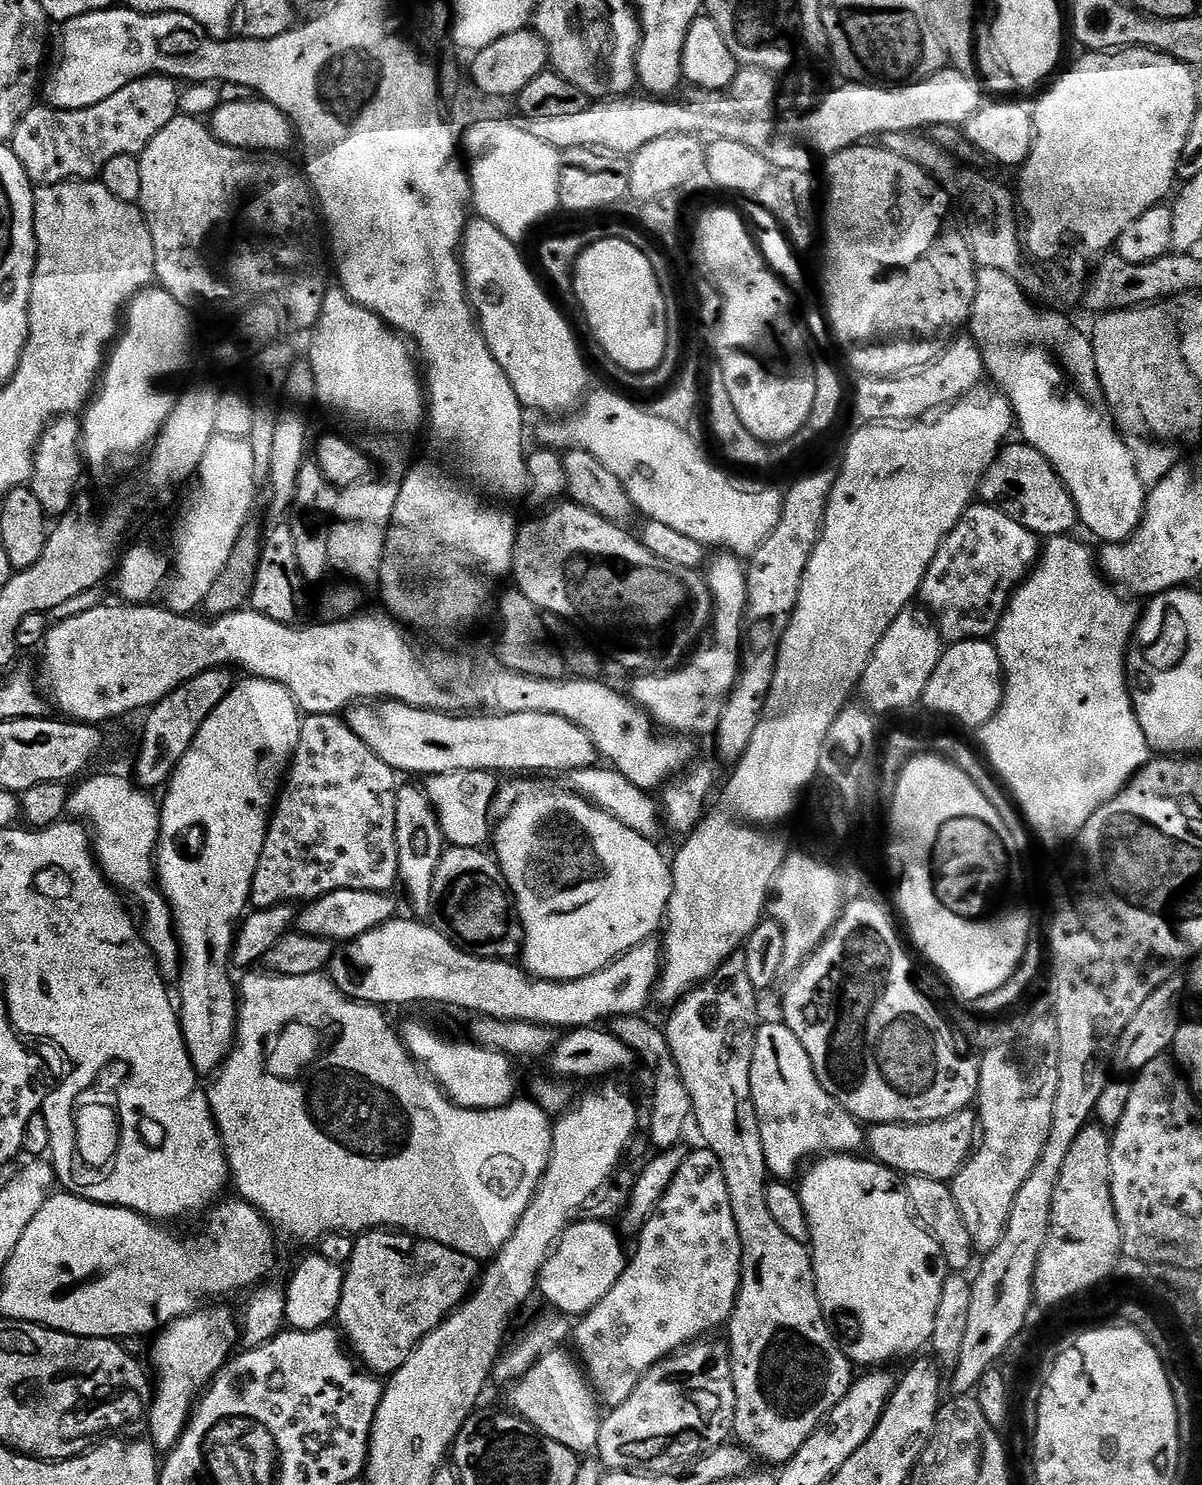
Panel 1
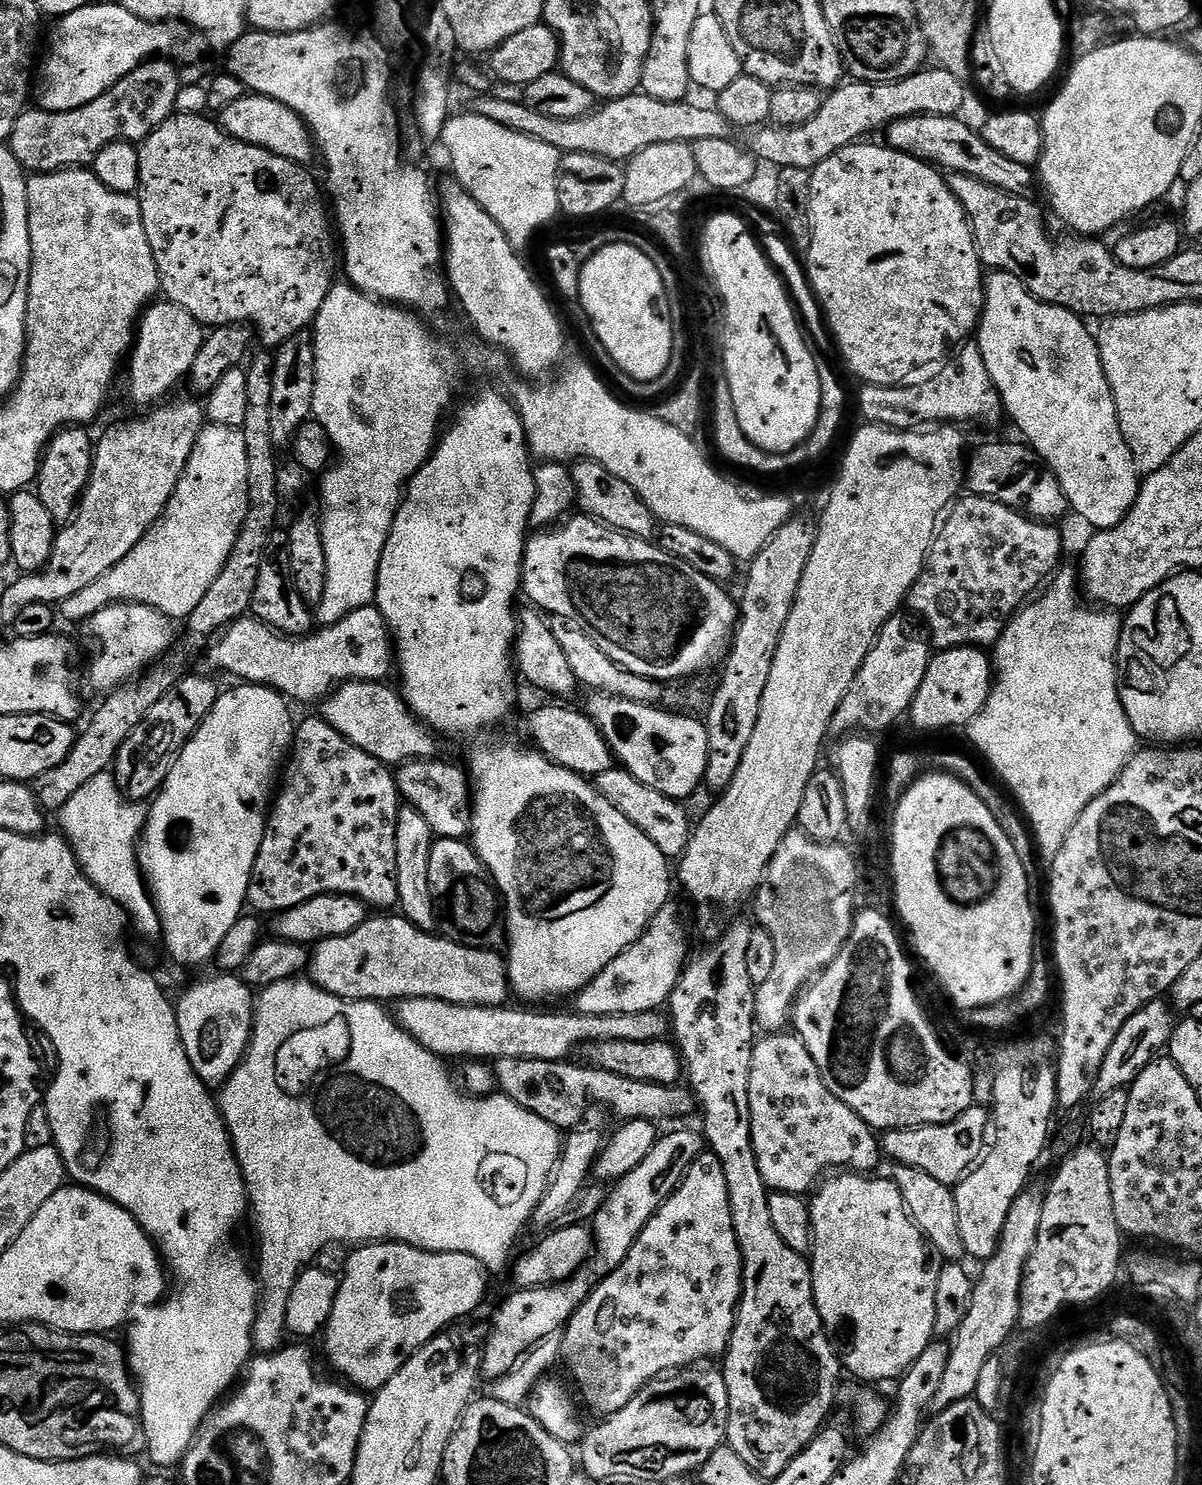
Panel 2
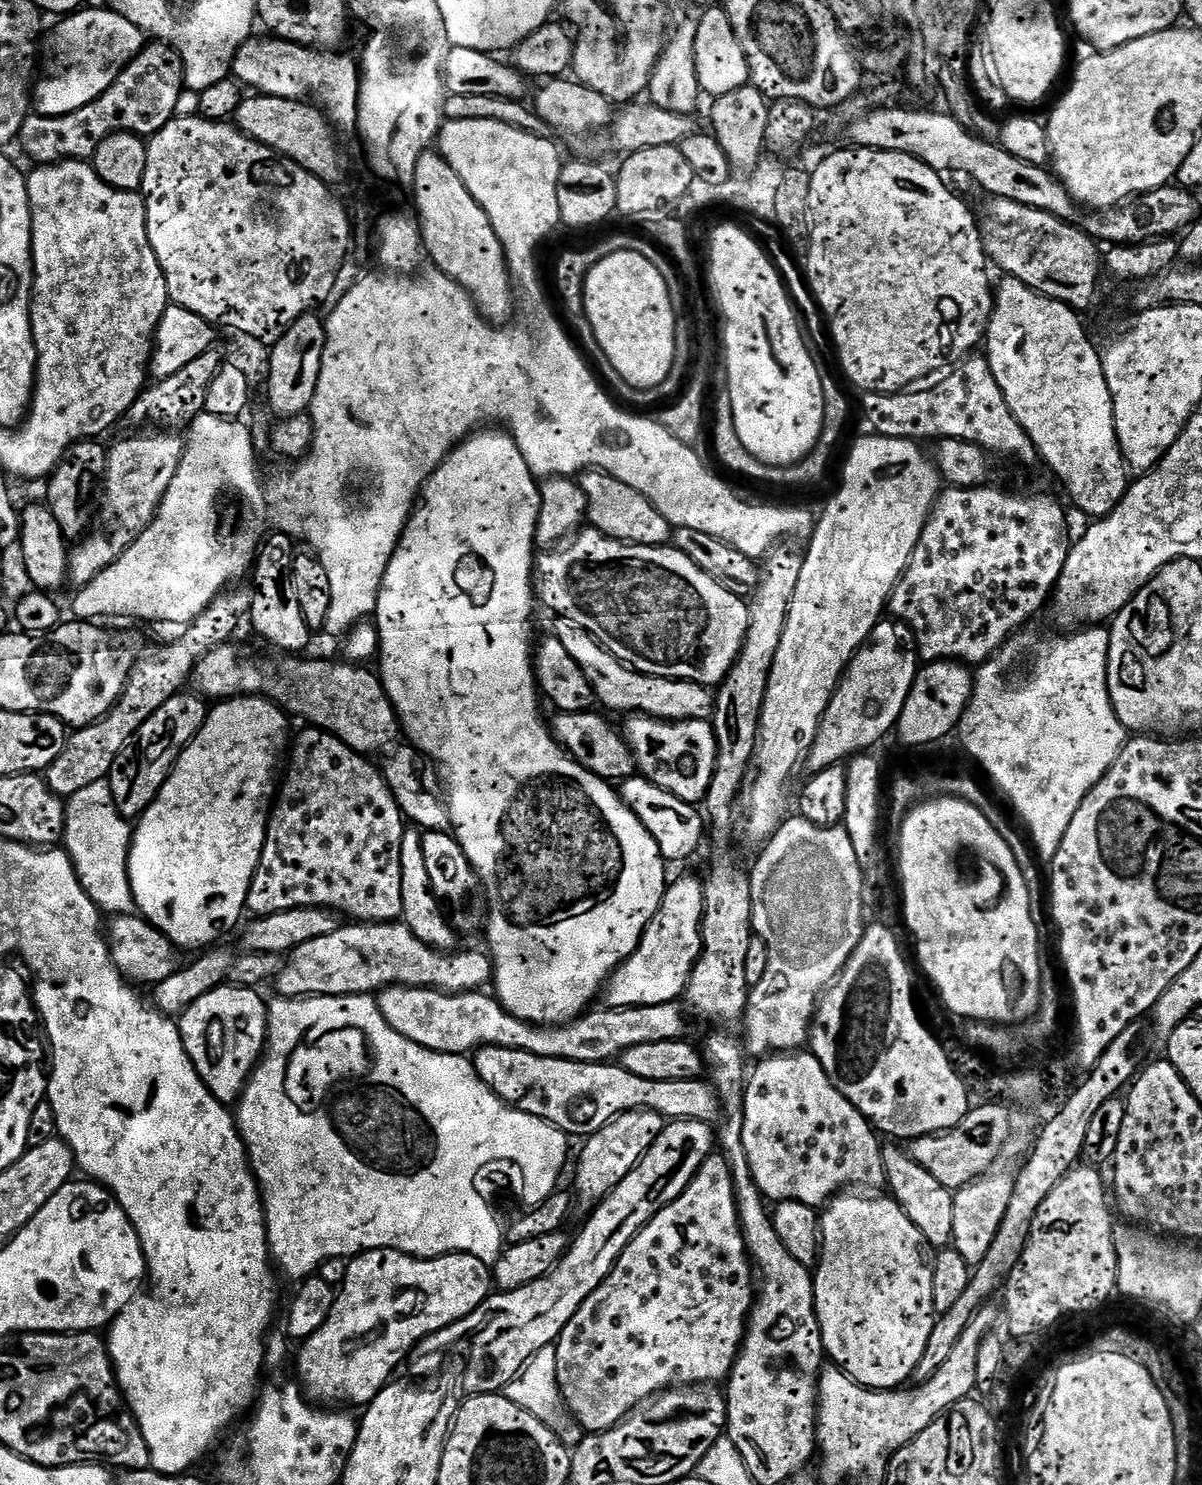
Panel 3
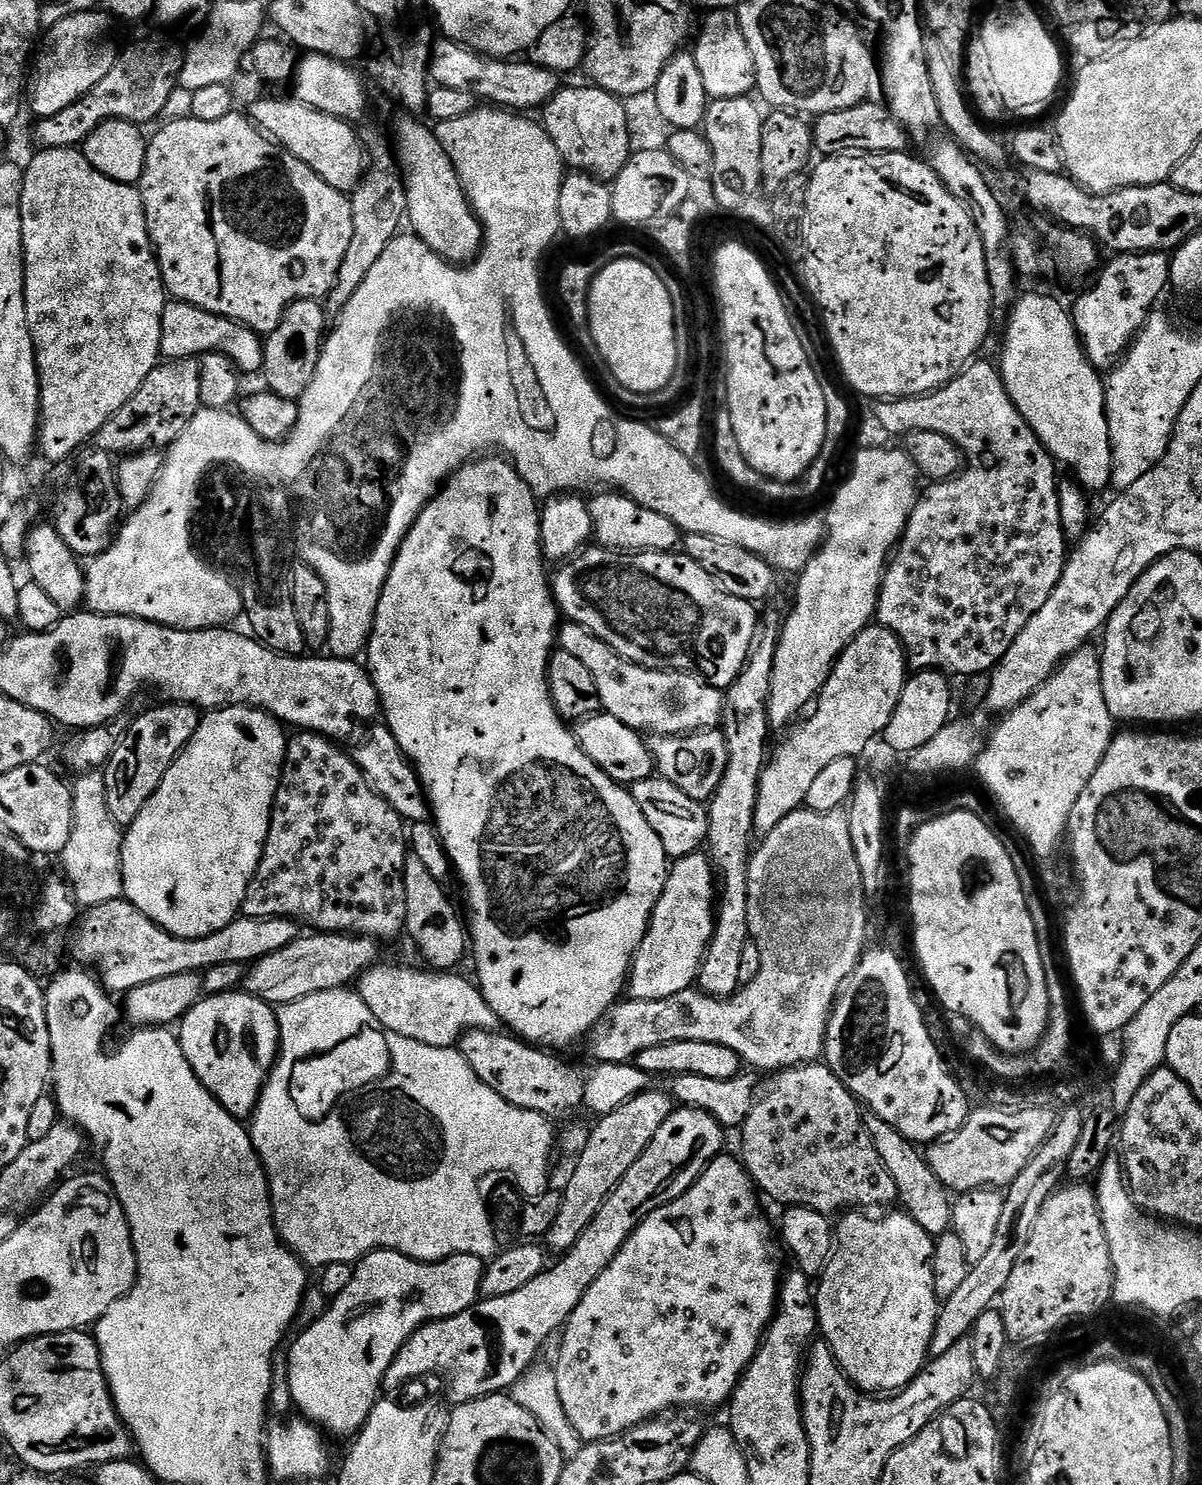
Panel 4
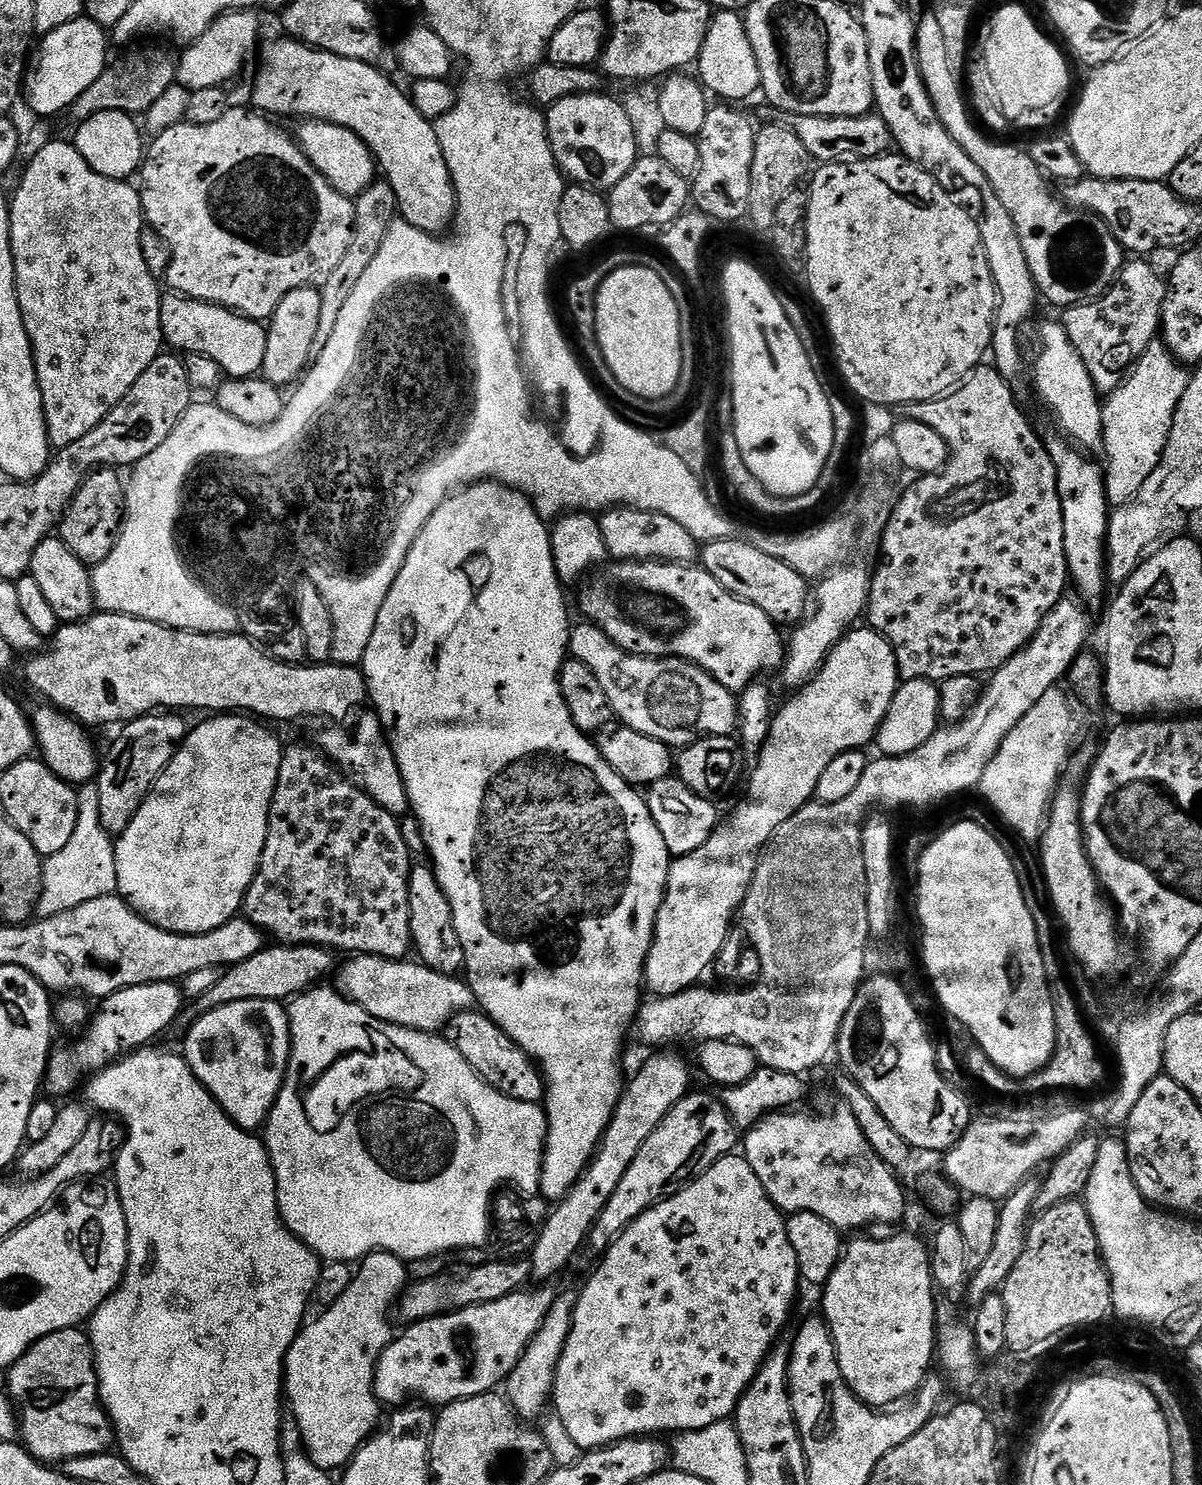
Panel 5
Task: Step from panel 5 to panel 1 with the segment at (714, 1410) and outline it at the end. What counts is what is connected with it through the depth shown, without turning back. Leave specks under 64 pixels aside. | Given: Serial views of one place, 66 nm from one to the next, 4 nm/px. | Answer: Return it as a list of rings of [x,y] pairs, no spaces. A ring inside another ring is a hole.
[[[703,1146],[697,1147],[697,1152],[689,1151],[684,1157],[682,1166],[678,1174],[674,1174],[674,1182],[666,1190],[666,1194],[661,1198],[656,1206],[652,1219],[647,1220],[644,1227],[638,1233],[640,1245],[636,1248],[636,1253],[631,1253],[628,1264],[624,1267],[622,1278],[614,1282],[610,1294],[606,1294],[598,1306],[594,1306],[585,1316],[579,1317],[574,1324],[574,1341],[576,1340],[576,1352],[579,1363],[586,1373],[586,1379],[592,1385],[592,1391],[596,1393],[599,1403],[609,1409],[617,1408],[638,1386],[638,1382],[650,1371],[657,1362],[666,1359],[679,1348],[694,1340],[707,1337],[716,1327],[727,1325],[728,1319],[732,1317],[732,1311],[736,1305],[736,1295],[740,1293],[740,1239],[738,1238],[738,1226],[734,1222],[734,1210],[730,1210],[730,1194],[726,1190],[726,1178],[720,1169],[720,1163],[714,1153]]]

